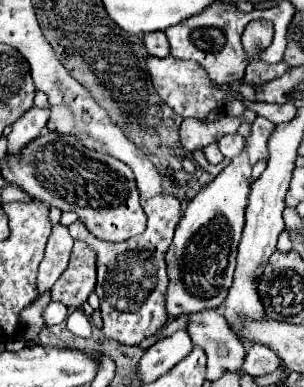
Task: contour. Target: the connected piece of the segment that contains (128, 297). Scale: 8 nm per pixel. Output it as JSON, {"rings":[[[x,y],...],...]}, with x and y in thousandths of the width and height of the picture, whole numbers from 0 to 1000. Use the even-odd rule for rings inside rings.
{"rings":[[[513,504],[474,525],[487,561],[480,597],[454,612],[414,618],[401,628],[355,628],[316,618],[276,576],[224,581],[237,618],[276,623],[316,654],[316,757],[329,773],[329,809],[342,824],[342,866],[382,876],[408,891],[461,891],[480,871],[507,866],[553,835],[546,814],[546,685],[539,659],[566,628],[572,587],[592,571],[592,519],[566,504]]]}

